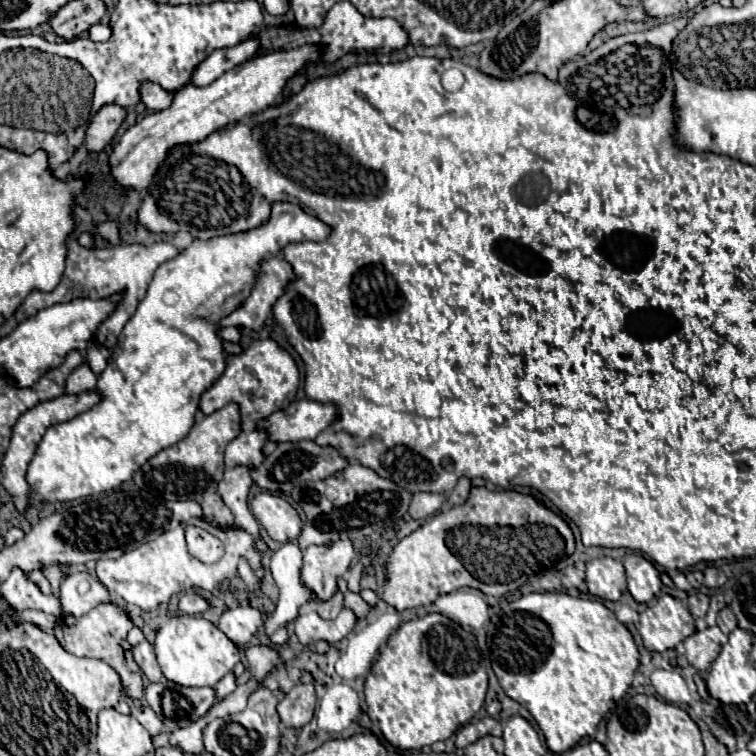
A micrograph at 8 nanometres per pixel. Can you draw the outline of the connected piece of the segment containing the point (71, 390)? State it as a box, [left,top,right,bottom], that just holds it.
[66,364,96,394]

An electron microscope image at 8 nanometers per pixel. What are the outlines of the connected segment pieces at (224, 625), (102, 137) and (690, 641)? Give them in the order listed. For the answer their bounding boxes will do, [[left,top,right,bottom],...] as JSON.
[[218,608,266,644],[86,104,126,152],[684,626,728,672]]

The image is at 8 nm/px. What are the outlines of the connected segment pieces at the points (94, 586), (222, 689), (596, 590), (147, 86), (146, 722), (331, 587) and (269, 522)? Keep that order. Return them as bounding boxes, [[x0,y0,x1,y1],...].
[[58,572,112,616],[214,672,236,698],[586,558,626,602],[140,82,174,112],[134,706,164,736],[302,540,356,602],[250,492,302,542]]

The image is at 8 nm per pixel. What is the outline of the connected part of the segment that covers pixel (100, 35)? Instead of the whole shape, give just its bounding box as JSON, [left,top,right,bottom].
[88,24,112,42]

